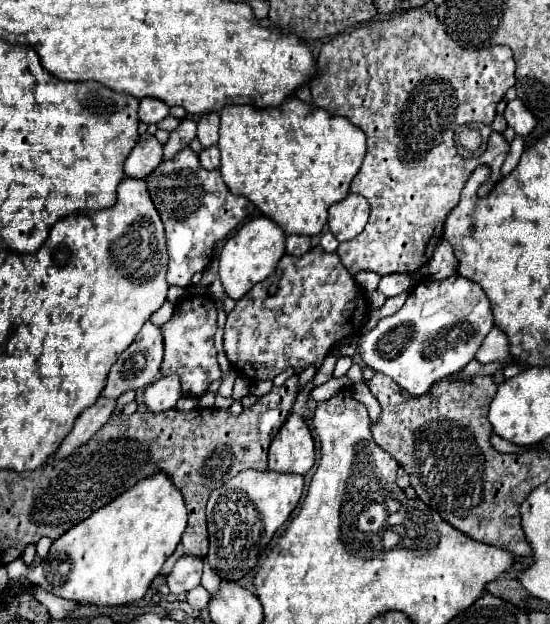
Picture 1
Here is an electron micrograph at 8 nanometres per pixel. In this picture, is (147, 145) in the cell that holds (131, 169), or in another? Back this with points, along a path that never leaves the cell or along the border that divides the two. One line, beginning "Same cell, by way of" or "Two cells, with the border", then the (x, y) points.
Same cell, by way of (138, 156)

